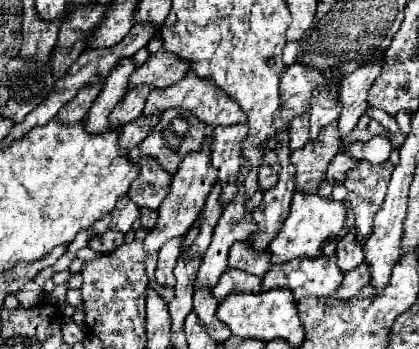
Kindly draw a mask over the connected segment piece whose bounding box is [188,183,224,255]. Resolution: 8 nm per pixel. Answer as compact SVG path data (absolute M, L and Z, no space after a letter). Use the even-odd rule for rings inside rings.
M214 183L210 195L208 195L208 201L206 201L206 207L202 209L202 215L198 217L200 221L200 233L194 241L194 245L188 249L188 253L200 253L204 255L206 253L206 247L210 245L210 239L212 239L212 233L214 233L214 227L218 223L218 219L222 217L222 201L220 201L220 195L222 195L222 185L220 183Z

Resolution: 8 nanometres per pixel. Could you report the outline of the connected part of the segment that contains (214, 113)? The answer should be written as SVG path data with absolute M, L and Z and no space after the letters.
M194 73L186 75L182 81L178 81L176 85L170 85L166 89L154 89L148 95L146 107L144 107L144 115L152 115L154 111L162 113L166 109L186 109L190 113L194 113L200 121L204 121L208 127L216 127L216 125L236 125L236 123L246 123L246 113L238 107L238 103L234 103L234 99L228 99L226 93L222 93L222 89L212 81L212 79L202 79Z

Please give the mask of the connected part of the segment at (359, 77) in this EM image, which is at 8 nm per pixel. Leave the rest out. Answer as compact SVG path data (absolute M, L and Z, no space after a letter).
M378 55L376 61L372 59L370 63L364 63L354 73L348 73L340 83L338 97L342 101L342 113L338 123L340 123L342 139L346 137L346 133L350 133L356 127L360 115L368 109L368 101L366 101L368 89L382 71L382 57L384 55Z

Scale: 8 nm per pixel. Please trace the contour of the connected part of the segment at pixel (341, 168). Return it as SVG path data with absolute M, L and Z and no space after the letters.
M342 151L332 159L332 163L330 163L330 167L328 167L328 181L331 184L333 183L343 183L346 178L346 173L352 169L352 167L356 167L358 165L358 161L354 161L352 157L348 157L348 155L344 155Z

